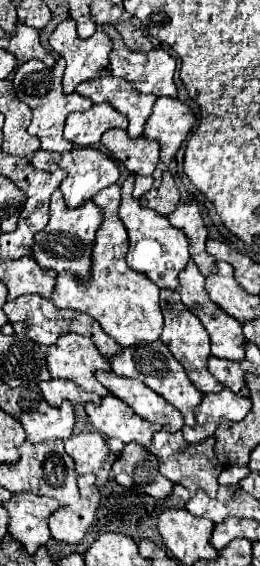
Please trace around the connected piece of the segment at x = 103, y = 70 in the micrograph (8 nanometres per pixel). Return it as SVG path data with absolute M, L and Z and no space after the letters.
M66 18L64 22L60 22L56 26L56 30L50 34L50 46L60 54L64 56L66 60L66 72L64 72L64 78L62 78L62 86L64 86L64 92L70 94L74 92L74 88L84 82L84 80L90 80L90 78L96 78L96 76L106 76L110 74L110 68L108 68L108 54L112 50L110 46L112 42L108 40L108 36L98 28L96 34L92 34L90 38L82 40L78 34L76 34L76 22L72 18Z

